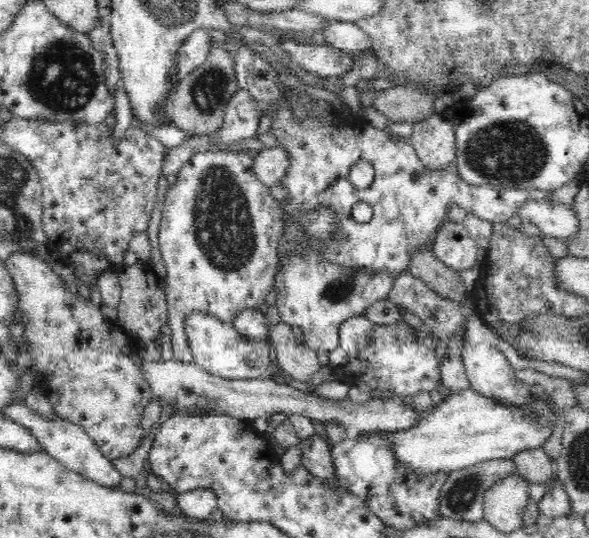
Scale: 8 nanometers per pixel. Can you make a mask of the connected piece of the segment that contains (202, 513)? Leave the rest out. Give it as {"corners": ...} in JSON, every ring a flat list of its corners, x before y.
{"corners":[[198,488,179,494,177,506,185,517,202,522,210,521,212,519,212,513,218,509,218,498,211,488]]}

